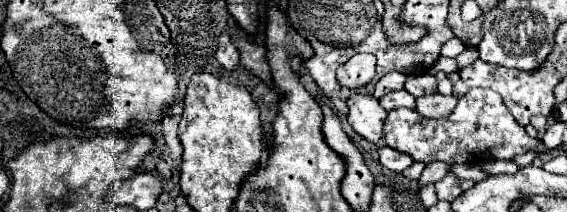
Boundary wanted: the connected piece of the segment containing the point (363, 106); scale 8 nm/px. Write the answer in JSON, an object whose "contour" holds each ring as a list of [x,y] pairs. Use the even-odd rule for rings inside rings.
{"contour":[[[353,94],[347,100],[347,106],[349,106],[347,122],[351,124],[351,128],[365,140],[379,142],[383,122],[387,118],[387,112],[381,108],[379,100],[365,94]]]}

